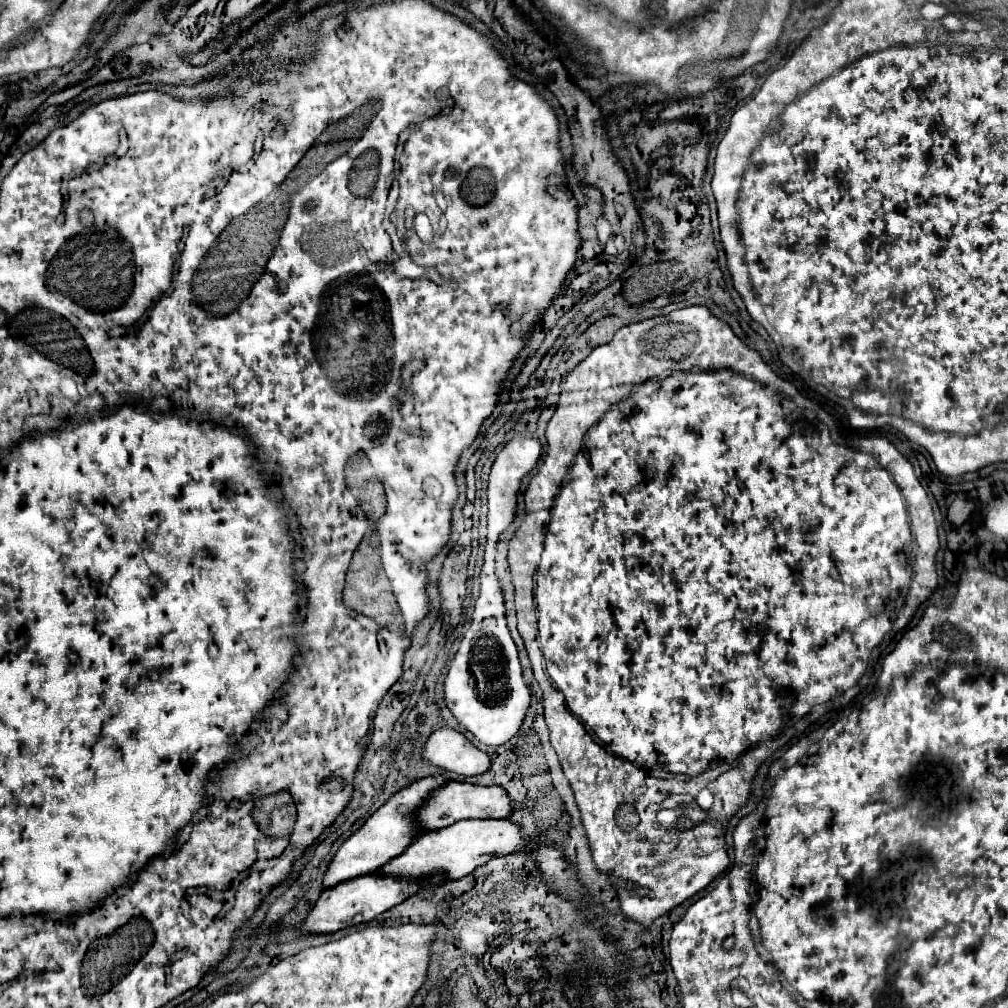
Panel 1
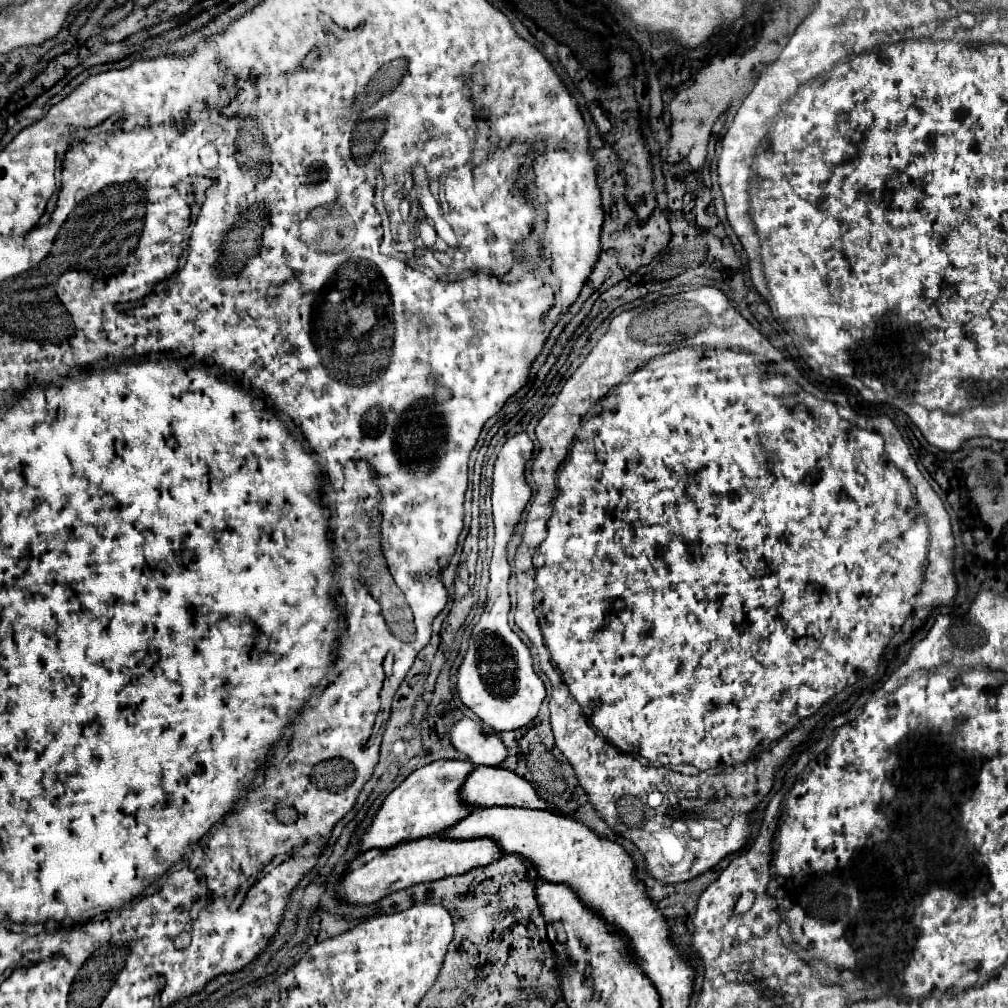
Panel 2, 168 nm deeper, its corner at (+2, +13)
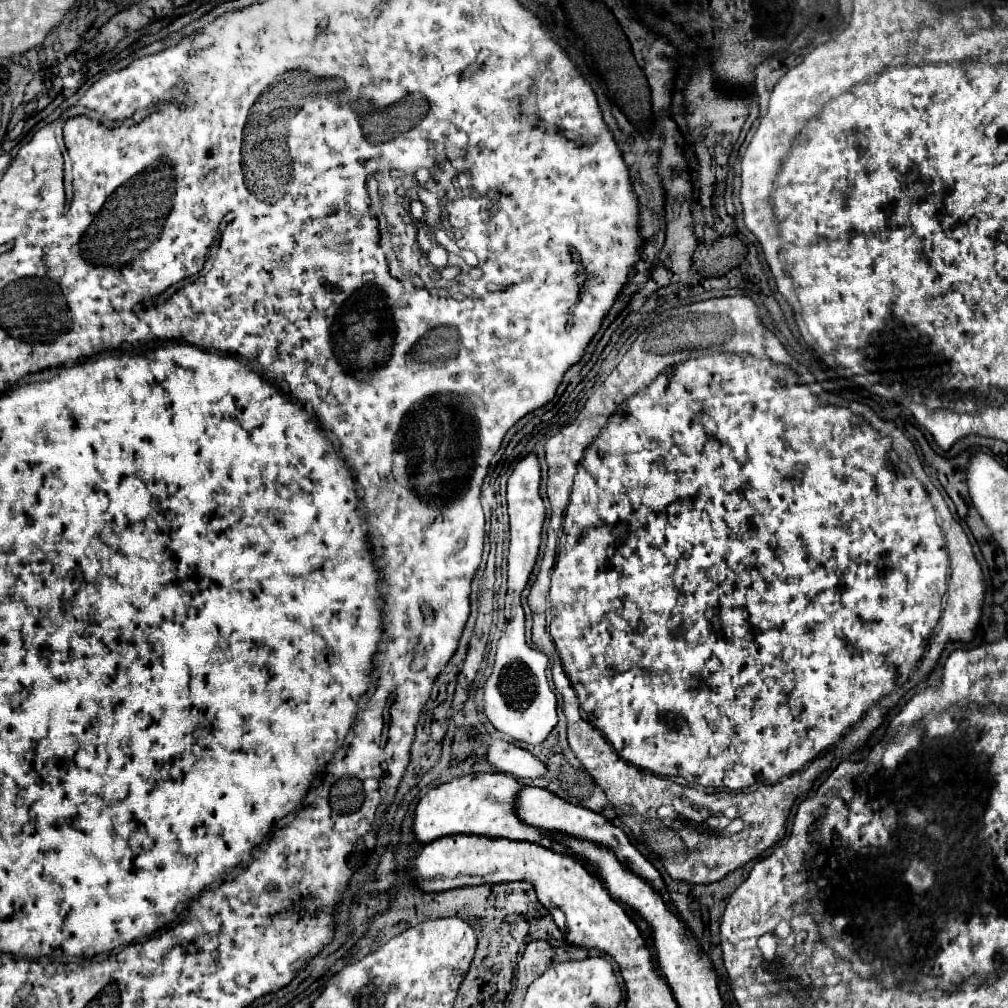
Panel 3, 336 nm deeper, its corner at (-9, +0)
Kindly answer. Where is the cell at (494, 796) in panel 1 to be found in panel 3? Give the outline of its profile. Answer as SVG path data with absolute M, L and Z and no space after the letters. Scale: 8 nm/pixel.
M524 786L518 796L516 796L516 814L522 822L528 822L530 826L540 826L544 830L556 830L556 832L566 832L570 836L578 836L578 838L584 838L584 840L590 840L590 842L596 842L600 846L606 846L606 848L612 848L616 858L620 858L622 862L626 862L626 866L630 866L630 870L634 870L634 874L642 874L642 878L646 878L646 882L650 882L664 898L664 902L668 904L668 894L666 894L666 886L662 882L662 876L658 874L658 870L630 844L628 836L610 824L608 818L604 818L602 814L596 814L592 810L586 810L582 806L574 806L570 802L564 802L562 798L554 796L552 792L544 790L544 788L528 788Z

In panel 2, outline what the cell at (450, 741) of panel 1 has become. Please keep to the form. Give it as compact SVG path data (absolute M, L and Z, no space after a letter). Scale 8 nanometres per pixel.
M461 719L451 727L449 735L453 747L465 753L475 765L499 767L507 759L505 743L495 733L487 733L473 719Z

